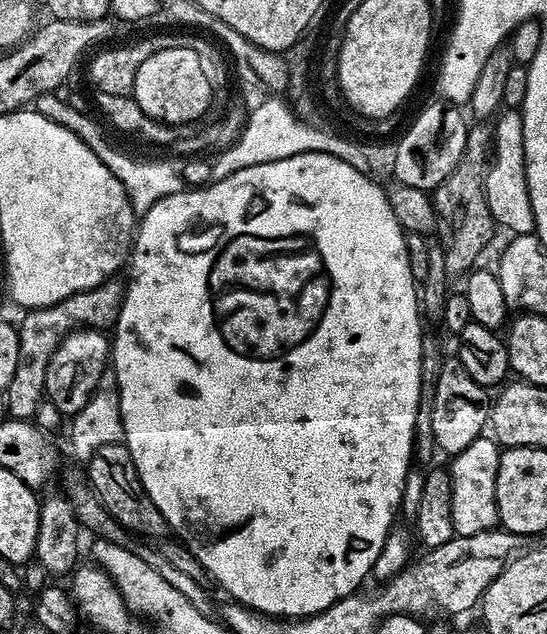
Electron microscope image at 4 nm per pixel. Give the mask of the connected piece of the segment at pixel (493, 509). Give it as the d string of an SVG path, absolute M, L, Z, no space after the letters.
M481 438L470 442L470 446L466 446L466 450L451 457L454 530L457 536L491 532L500 524L500 515L496 505L496 479L498 478L501 451L501 445L497 444L495 439Z

